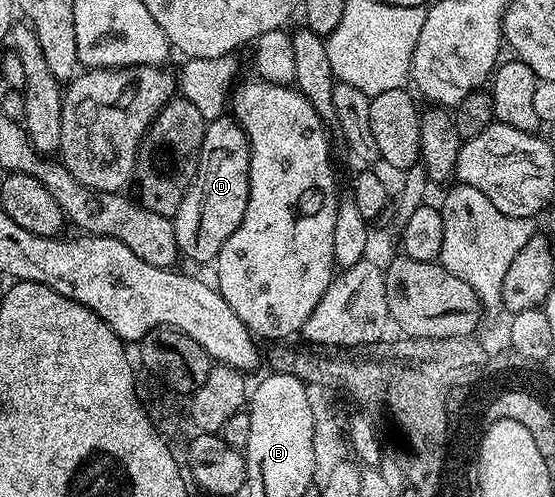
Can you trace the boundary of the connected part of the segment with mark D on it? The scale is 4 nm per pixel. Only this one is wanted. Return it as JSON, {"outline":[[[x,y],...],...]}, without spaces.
{"outline":[[[225,114],[216,120],[207,121],[202,138],[200,165],[196,179],[184,196],[182,206],[176,211],[176,247],[192,260],[204,264],[215,261],[226,238],[238,230],[246,214],[246,202],[250,194],[250,158],[248,139],[240,125],[231,115]]]}

